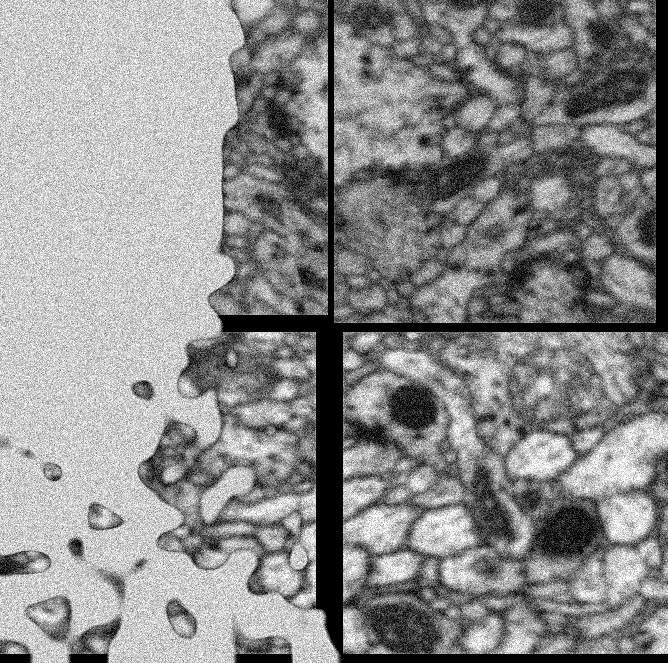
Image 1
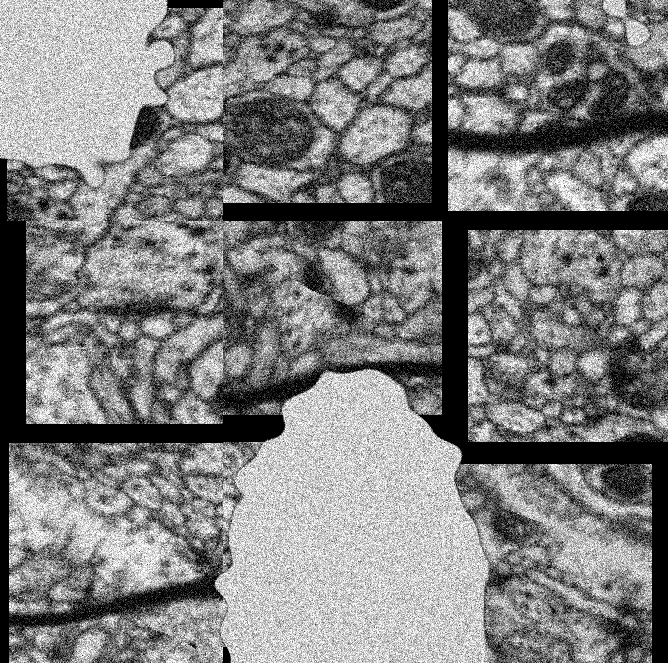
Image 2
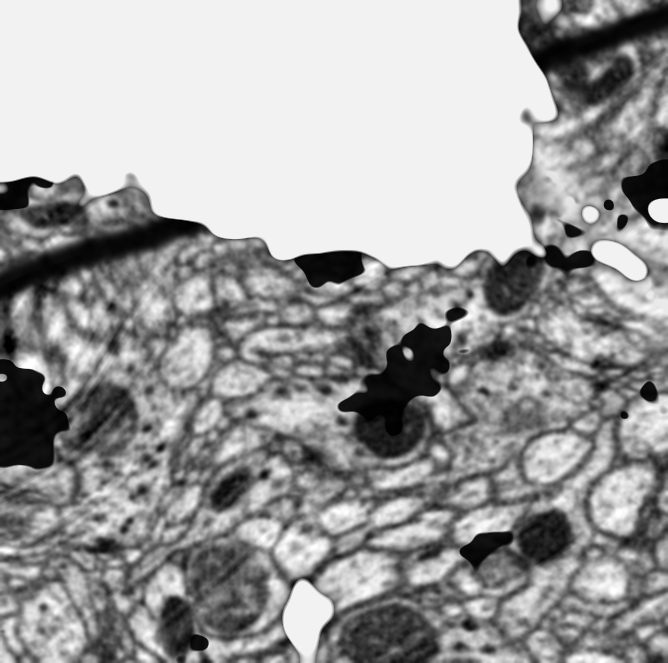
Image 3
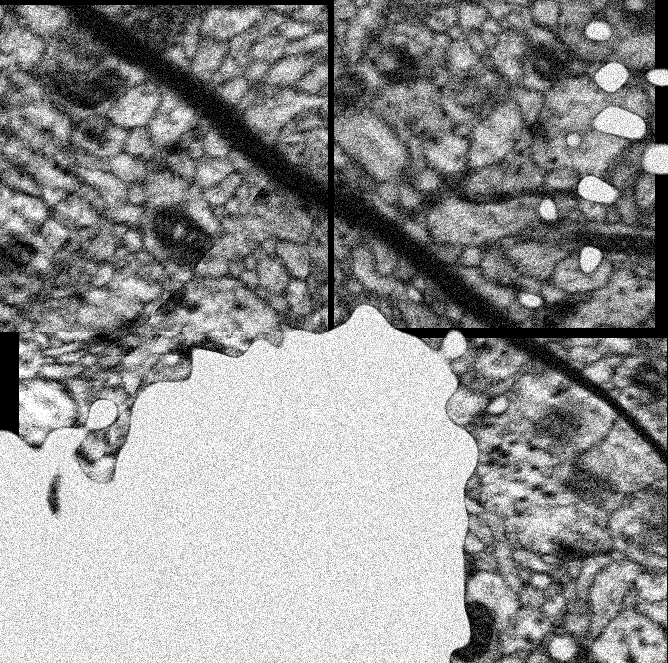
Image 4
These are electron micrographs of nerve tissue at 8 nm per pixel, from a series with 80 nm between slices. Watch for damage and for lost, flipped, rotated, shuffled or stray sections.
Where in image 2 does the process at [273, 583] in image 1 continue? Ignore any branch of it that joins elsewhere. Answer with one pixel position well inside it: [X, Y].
[336, 108]

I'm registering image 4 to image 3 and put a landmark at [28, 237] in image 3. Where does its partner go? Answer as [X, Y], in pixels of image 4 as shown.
[621, 259]

